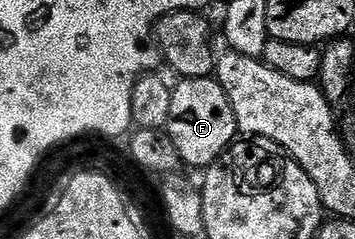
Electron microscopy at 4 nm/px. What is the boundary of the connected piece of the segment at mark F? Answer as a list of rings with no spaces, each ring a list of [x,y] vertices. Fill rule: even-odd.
[[[213,76],[188,77],[177,82],[172,89],[172,107],[168,111],[166,136],[172,139],[183,166],[202,165],[209,167],[230,148],[239,136],[236,115],[228,95],[220,88]]]

